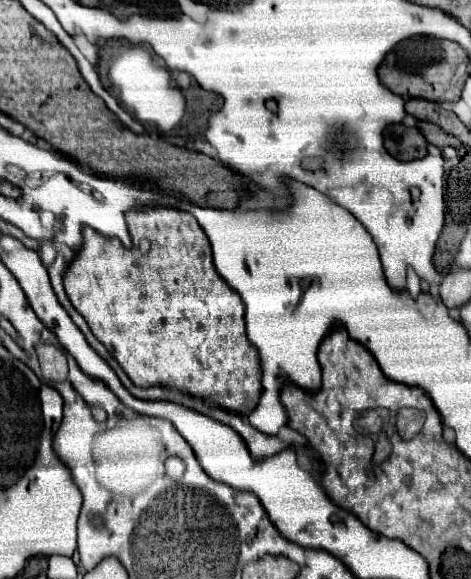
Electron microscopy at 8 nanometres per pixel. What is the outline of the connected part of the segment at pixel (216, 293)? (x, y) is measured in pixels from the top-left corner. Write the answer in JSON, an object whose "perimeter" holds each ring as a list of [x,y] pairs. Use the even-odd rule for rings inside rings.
{"perimeter":[[[150,205],[130,209],[124,217],[132,237],[130,249],[124,249],[114,237],[104,237],[90,227],[82,229],[84,243],[64,271],[64,289],[70,303],[138,387],[170,385],[194,397],[210,397],[222,409],[250,413],[260,395],[258,353],[246,339],[244,303],[218,275],[206,233],[198,227],[194,215],[180,209]],[[144,239],[152,243],[148,253],[140,251],[140,241]]]}

